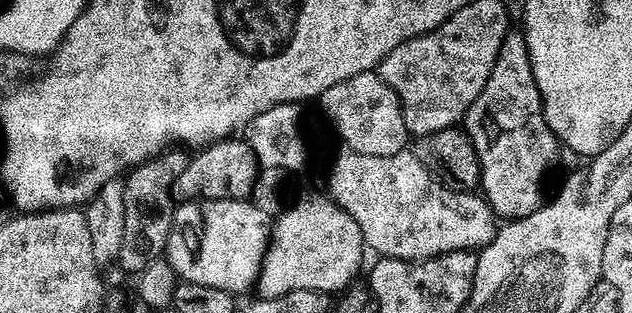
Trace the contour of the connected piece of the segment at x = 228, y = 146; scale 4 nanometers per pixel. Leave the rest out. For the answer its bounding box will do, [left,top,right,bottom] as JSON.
[172,139,258,202]

